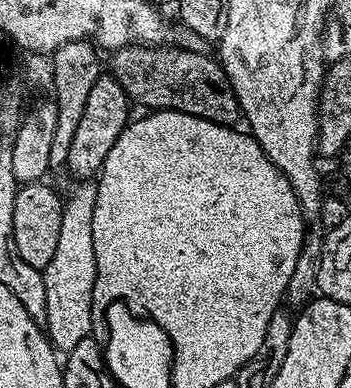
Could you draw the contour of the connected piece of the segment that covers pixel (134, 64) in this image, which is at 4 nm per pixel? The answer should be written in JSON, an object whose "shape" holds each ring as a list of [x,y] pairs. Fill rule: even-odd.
{"shape":[[[133,43],[129,47],[120,47],[112,52],[113,68],[111,74],[113,78],[123,85],[127,97],[134,104],[137,103],[141,109],[155,111],[178,111],[187,113],[191,117],[203,117],[212,123],[223,123],[226,125],[236,124],[242,118],[241,107],[237,103],[235,93],[231,89],[231,81],[225,76],[225,71],[221,68],[220,62],[216,58],[212,59],[212,54],[199,51],[189,51],[185,47],[176,45],[158,45],[155,47],[144,47],[141,43]]]}

